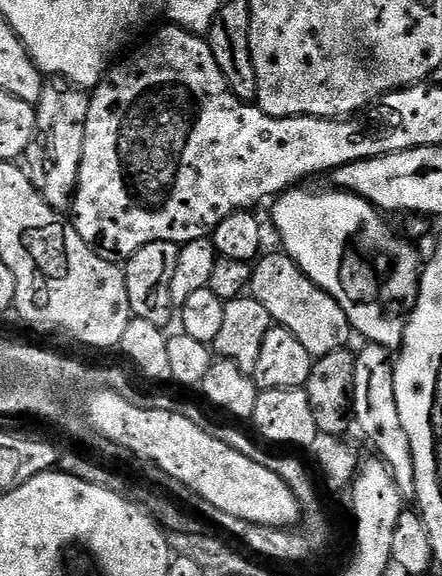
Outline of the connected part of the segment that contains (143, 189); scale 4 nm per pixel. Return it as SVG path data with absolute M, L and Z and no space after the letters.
M165 24L165 27L138 52L134 58L126 62L118 61L101 79L100 84L92 91L87 108L87 128L83 140L83 160L79 164L77 189L71 203L71 224L79 232L79 236L95 251L100 258L108 262L124 264L129 261L139 248L156 242L176 242L184 244L200 238L209 238L227 216L234 210L252 211L253 206L260 204L264 198L276 199L286 190L296 187L304 178L312 174L328 175L343 165L341 158L341 133L346 123L328 118L272 118L261 110L261 107L248 102L241 102L231 92L223 72L219 72L219 64L215 64L215 56L211 52L208 41L200 34L183 30L180 26Z

